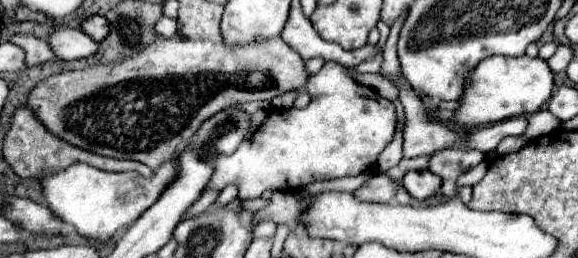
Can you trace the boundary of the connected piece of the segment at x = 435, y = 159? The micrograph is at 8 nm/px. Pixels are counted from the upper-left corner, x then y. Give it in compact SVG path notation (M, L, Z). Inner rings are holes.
M437 150L431 154L429 160L429 170L437 176L443 178L443 186L441 192L449 198L453 198L457 194L457 178L459 174L467 172L469 168L477 166L479 162L485 160L485 154L479 150Z

